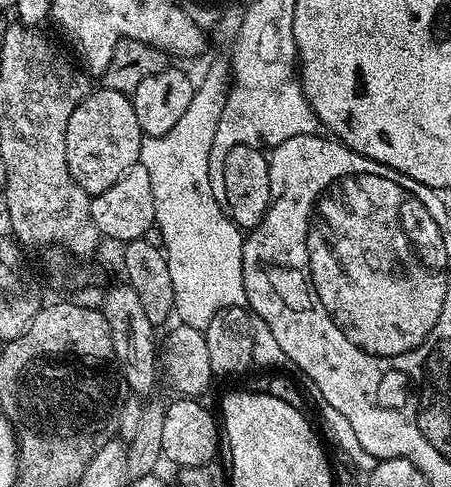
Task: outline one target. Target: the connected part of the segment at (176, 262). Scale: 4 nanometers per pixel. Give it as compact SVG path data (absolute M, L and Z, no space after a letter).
M214 62L210 66L210 75L197 83L192 104L184 111L184 116L168 128L168 132L146 136L142 139L142 157L140 164L148 168L148 177L152 180L152 200L154 201L154 221L163 234L162 249L168 264L168 276L172 276L172 297L174 314L177 321L205 332L212 316L226 306L247 305L244 280L238 282L238 266L182 266L182 262L238 262L238 247L244 244L244 234L230 214L224 209L219 195L214 195L214 186L210 183L210 154L214 138L220 134L220 123L227 113L227 98L232 89L232 70L229 65Z

